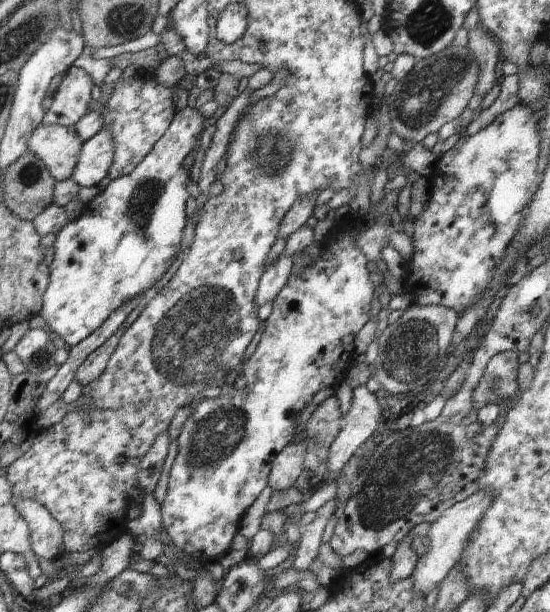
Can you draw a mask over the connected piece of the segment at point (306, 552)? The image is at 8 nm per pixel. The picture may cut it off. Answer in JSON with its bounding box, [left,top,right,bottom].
[292,499,340,571]

